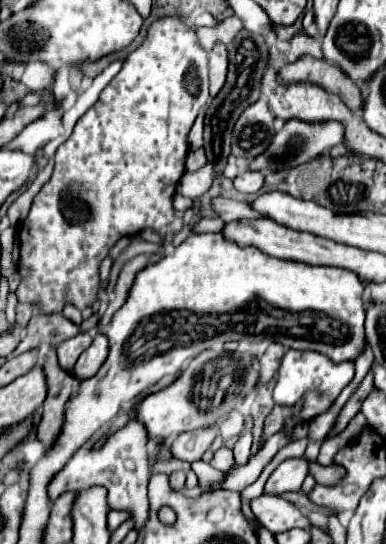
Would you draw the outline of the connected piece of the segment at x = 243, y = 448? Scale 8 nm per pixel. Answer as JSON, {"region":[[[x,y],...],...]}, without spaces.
{"region":[[[245,432],[239,440],[237,440],[237,444],[235,444],[235,464],[233,464],[233,468],[239,468],[239,466],[245,466],[247,464],[247,460],[249,460],[249,456],[251,456],[251,444],[253,444],[253,438],[251,438],[251,432]]]}

